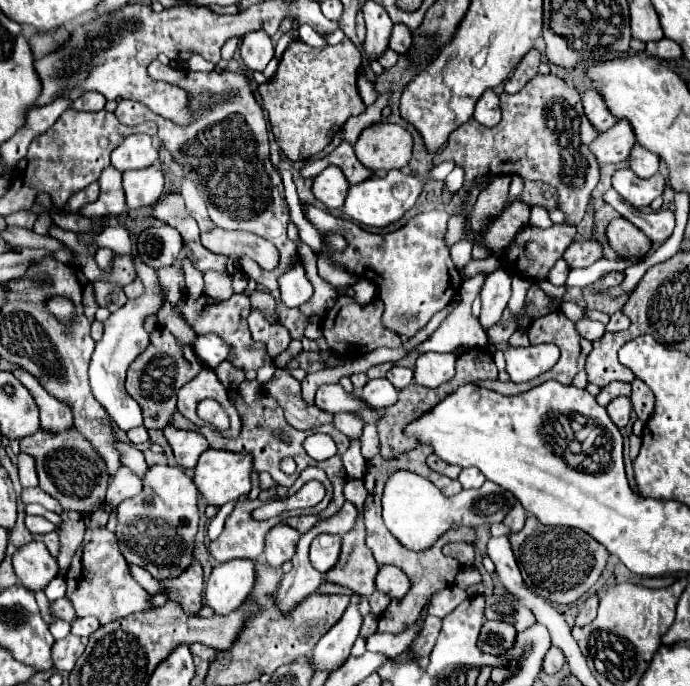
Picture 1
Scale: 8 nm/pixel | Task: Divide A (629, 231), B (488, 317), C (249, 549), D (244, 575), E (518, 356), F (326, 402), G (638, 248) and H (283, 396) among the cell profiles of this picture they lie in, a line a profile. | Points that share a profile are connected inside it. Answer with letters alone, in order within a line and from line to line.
A G
B
C
D
E
F
H

